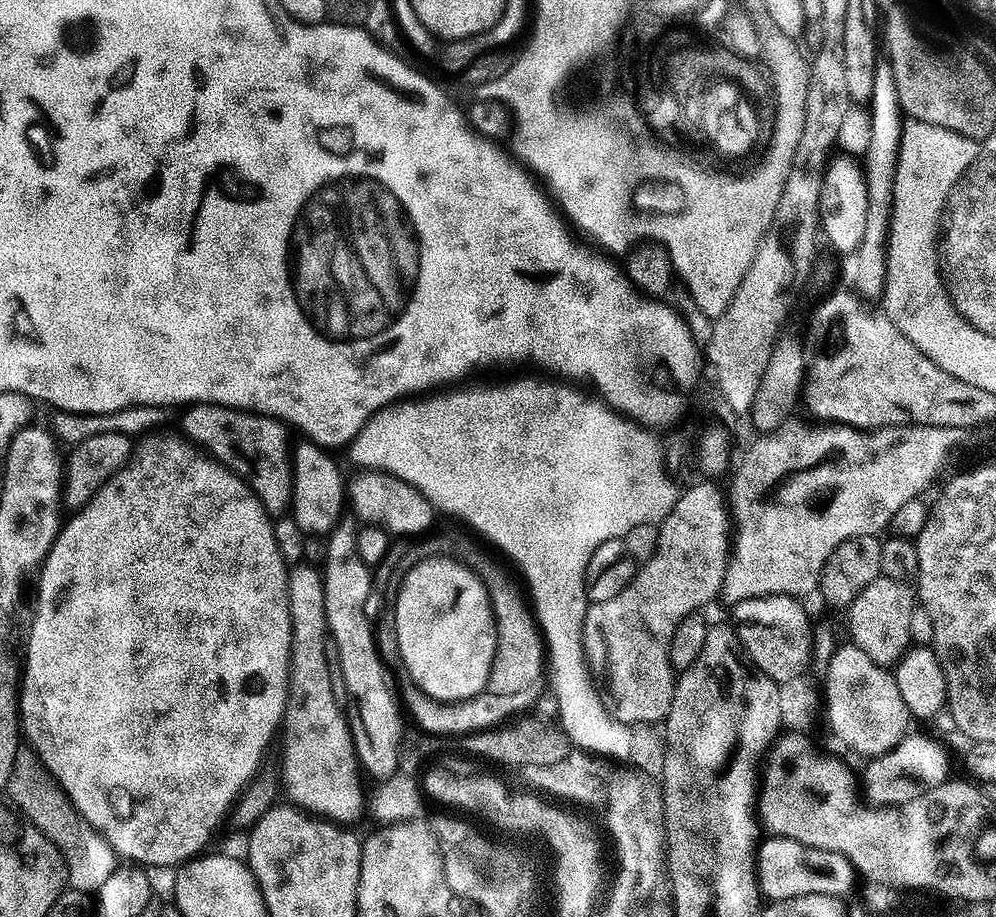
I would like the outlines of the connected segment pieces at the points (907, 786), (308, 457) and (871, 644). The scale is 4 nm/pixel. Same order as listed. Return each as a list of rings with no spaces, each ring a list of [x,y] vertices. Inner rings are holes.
[[[915,730],[909,731],[903,736],[889,752],[881,756],[873,756],[865,764],[868,765],[864,768],[864,776],[862,772],[862,790],[863,793],[865,790],[869,796],[867,799],[876,806],[910,802],[910,798],[918,798],[918,794],[922,794],[926,786],[945,784],[953,775],[952,760],[948,757],[943,742],[935,740],[932,736],[923,736],[922,733],[915,732]]]
[[[311,442],[297,443],[292,472],[292,506],[290,515],[308,536],[327,537],[346,512],[346,476],[340,473],[331,451]]]
[[[882,575],[874,578],[874,582],[870,582],[870,586],[866,586],[866,590],[862,590],[862,594],[858,594],[858,598],[854,598],[854,602],[849,604],[846,609],[848,632],[852,635],[849,636],[851,643],[856,644],[858,650],[864,651],[869,658],[874,658],[876,664],[894,666],[904,657],[905,652],[908,651],[912,644],[910,638],[910,614],[914,614],[917,607],[918,596],[911,583],[894,582],[894,578],[886,578]]]

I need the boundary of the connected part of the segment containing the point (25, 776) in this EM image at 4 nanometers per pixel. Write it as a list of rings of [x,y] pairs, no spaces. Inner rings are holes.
[[[21,750],[16,753],[6,795],[16,811],[31,822],[62,854],[64,868],[68,872],[67,887],[74,892],[96,894],[106,878],[118,867],[117,854],[106,842],[106,838],[102,838],[102,834],[98,834],[94,826],[83,820],[76,807],[68,800],[68,795],[46,771],[44,763],[36,757],[35,752]]]

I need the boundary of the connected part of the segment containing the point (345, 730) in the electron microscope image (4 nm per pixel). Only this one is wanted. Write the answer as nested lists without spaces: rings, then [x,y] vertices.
[[[301,562],[288,570],[288,605],[292,623],[292,661],[288,667],[288,705],[284,711],[282,740],[284,736],[284,757],[278,763],[278,776],[282,781],[282,792],[295,807],[341,826],[352,823],[365,815],[366,790],[360,781],[362,769],[356,757],[356,743],[352,740],[352,725],[349,717],[340,709],[341,697],[334,694],[330,686],[330,666],[326,662],[326,642],[330,639],[326,618],[326,598],[322,572],[315,564]]]

